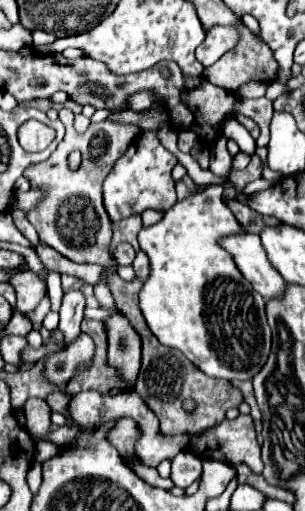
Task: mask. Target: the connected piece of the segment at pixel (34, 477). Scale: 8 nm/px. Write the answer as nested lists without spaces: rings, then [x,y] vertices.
[[[33,462],[27,474],[27,483],[32,494],[36,494],[42,482],[42,464],[40,462]]]

